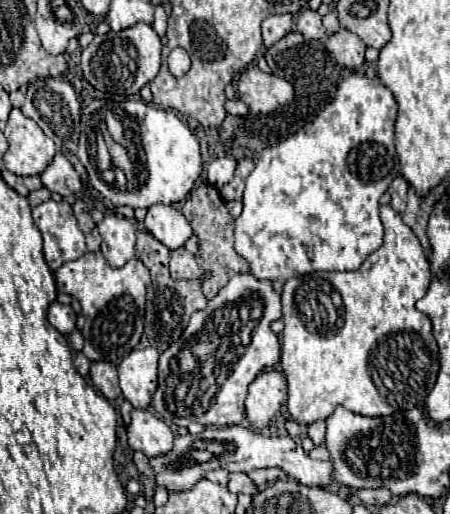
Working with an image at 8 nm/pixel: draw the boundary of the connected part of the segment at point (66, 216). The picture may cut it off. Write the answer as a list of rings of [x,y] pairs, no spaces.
[[[47,200],[33,208],[33,222],[43,236],[43,254],[49,268],[55,272],[61,264],[77,260],[87,252],[85,236],[77,226],[69,202]]]

